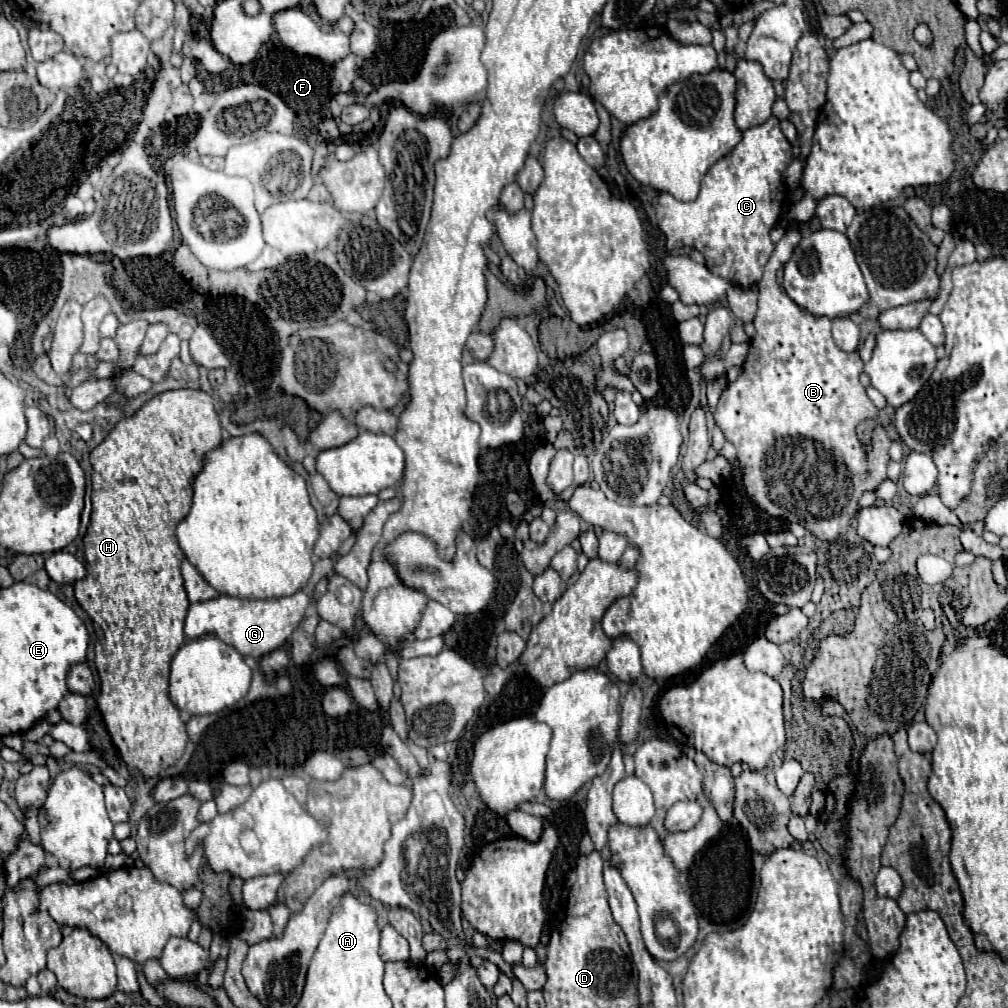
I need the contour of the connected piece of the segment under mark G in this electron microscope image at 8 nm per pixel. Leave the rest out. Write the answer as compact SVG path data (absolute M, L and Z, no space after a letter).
M302 590L292 596L274 600L240 600L230 596L218 596L214 600L192 604L188 608L184 634L188 640L196 640L196 636L204 634L216 634L226 644L232 644L244 658L262 658L268 652L280 648L288 640L288 636L300 626L308 604L310 596Z

